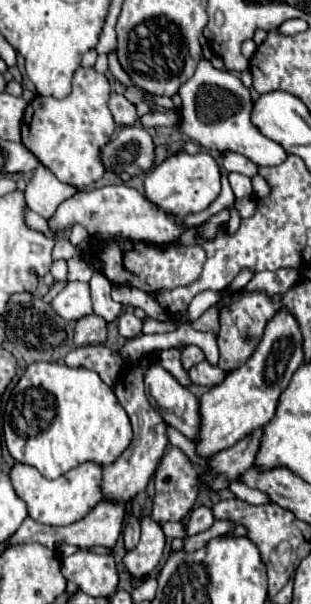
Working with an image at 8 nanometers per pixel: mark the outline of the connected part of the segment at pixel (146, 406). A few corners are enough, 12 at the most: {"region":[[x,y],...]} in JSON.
{"region":[[153,356],[129,364],[115,396],[135,440],[103,466],[105,498],[143,492],[169,444],[167,422],[149,404]]}

